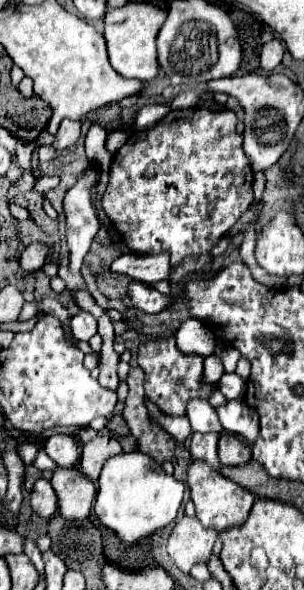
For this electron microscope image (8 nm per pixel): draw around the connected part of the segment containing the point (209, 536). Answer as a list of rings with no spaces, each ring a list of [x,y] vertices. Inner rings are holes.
[[[184,515],[168,539],[168,555],[180,571],[190,573],[196,563],[208,563],[216,537],[218,533],[204,529],[196,517]]]

